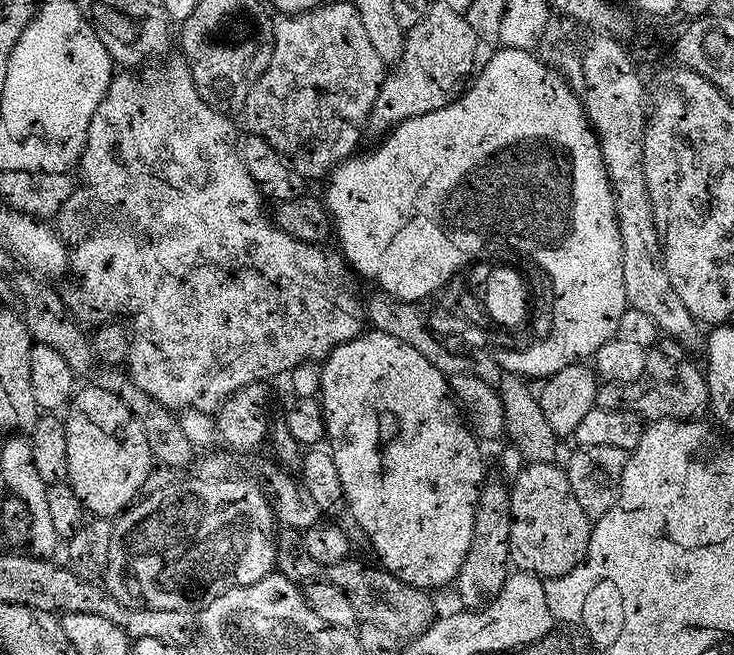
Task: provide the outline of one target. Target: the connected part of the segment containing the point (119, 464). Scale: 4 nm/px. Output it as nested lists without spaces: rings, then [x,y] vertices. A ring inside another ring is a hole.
[[[85,386],[71,397],[67,410],[68,416],[63,417],[68,463],[66,482],[78,494],[85,513],[115,518],[145,491],[144,483],[154,469],[146,430],[138,426],[138,418],[110,390]]]

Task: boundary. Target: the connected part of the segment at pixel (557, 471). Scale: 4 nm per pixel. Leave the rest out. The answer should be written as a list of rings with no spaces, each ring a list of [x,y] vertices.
[[[556,462],[546,464],[525,463],[520,473],[514,477],[510,484],[511,496],[509,498],[509,514],[511,526],[509,532],[509,558],[513,569],[529,572],[531,576],[542,576],[552,580],[556,576],[564,576],[574,566],[584,561],[584,555],[590,542],[593,521],[578,506],[578,498],[570,490],[567,471],[560,468]]]

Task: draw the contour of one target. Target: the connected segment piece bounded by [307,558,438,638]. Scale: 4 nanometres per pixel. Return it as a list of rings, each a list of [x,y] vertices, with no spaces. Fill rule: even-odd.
[[[349,558],[333,564],[309,563],[307,567],[313,581],[327,580],[328,583],[338,586],[338,590],[342,590],[342,594],[350,598],[350,606],[354,606],[361,621],[384,628],[398,638],[420,636],[437,619],[436,604],[428,597],[431,595],[425,589],[402,582],[382,566],[371,568],[360,560]]]

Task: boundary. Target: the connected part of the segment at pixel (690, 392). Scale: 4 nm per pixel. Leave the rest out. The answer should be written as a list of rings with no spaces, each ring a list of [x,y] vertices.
[[[667,338],[657,339],[656,347],[650,350],[646,358],[646,367],[642,374],[634,378],[634,382],[622,382],[614,384],[611,382],[600,382],[596,386],[596,407],[602,410],[626,410],[638,414],[645,422],[653,420],[695,420],[703,417],[709,411],[708,391],[704,381],[704,373],[691,360],[689,349],[684,348],[677,340]]]

